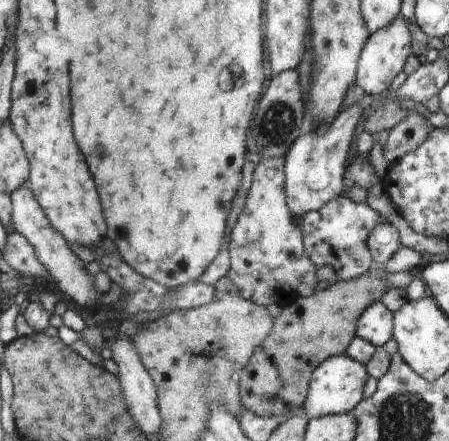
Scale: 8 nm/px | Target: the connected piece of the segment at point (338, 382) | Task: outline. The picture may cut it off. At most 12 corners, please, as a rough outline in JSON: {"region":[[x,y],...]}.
{"region":[[347,354],[322,361],[303,404],[312,419],[351,413],[366,373]]}

